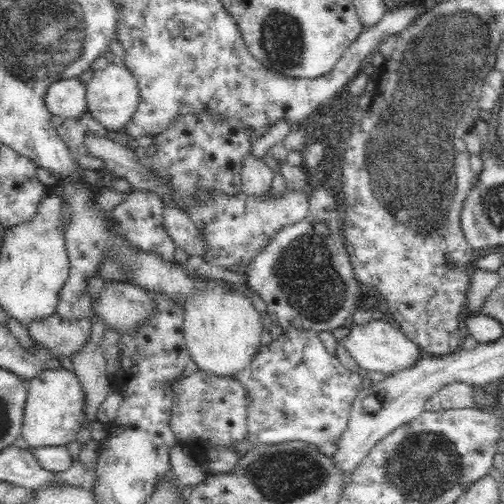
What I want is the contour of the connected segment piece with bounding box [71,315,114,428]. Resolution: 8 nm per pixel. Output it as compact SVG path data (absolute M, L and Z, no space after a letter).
M92 315L93 326L91 340L80 352L74 354L71 358L74 363L74 374L80 381L83 397L83 415L81 423L82 428L86 428L90 422L97 419L98 409L108 395L114 390L110 380L110 375L106 371L106 359L100 351L100 336L104 332L106 325Z

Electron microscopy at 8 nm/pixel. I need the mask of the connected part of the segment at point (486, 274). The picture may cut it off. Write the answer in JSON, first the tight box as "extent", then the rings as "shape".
{"extent":[467,268,502,315],"shape":[[[474,268],[470,278],[469,294],[467,295],[468,312],[472,315],[482,315],[485,299],[500,286],[502,277],[498,272]]]}

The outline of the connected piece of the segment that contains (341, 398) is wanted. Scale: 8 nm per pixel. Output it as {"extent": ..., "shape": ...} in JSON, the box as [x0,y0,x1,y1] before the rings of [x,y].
{"extent":[231,328,363,458],"shape":[[[290,328],[283,331],[282,336],[270,340],[270,344],[260,344],[252,362],[231,376],[245,390],[246,440],[253,445],[299,441],[318,448],[322,455],[330,458],[346,430],[353,400],[362,388],[362,377],[363,373],[344,368],[337,356],[326,352],[318,334],[312,330]]]}

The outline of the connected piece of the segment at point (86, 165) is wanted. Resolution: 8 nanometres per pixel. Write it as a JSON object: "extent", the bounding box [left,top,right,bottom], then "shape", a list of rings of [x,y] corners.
{"extent":[56,112,110,170],"shape":[[[84,112],[84,116],[82,116],[80,120],[65,118],[63,123],[56,129],[80,169],[104,170],[104,167],[106,167],[105,162],[100,160],[100,158],[90,156],[88,152],[86,152],[84,136],[86,136],[86,132],[94,132],[94,134],[98,134],[98,136],[108,137],[110,130],[106,130],[100,122],[96,122],[96,120],[90,116],[90,112]]]}

